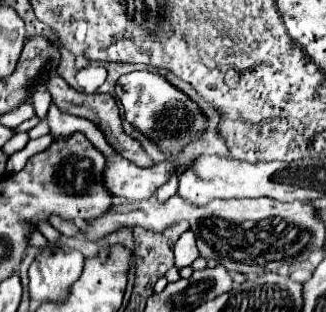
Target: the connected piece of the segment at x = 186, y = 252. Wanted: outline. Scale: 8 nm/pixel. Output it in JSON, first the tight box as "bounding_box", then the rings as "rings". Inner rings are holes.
{"bounding_box":[174,231,200,269],"rings":[[[186,231],[186,233],[176,241],[176,245],[174,245],[174,253],[176,253],[176,263],[174,263],[176,269],[188,267],[188,265],[192,265],[192,263],[200,257],[192,231]]]}

